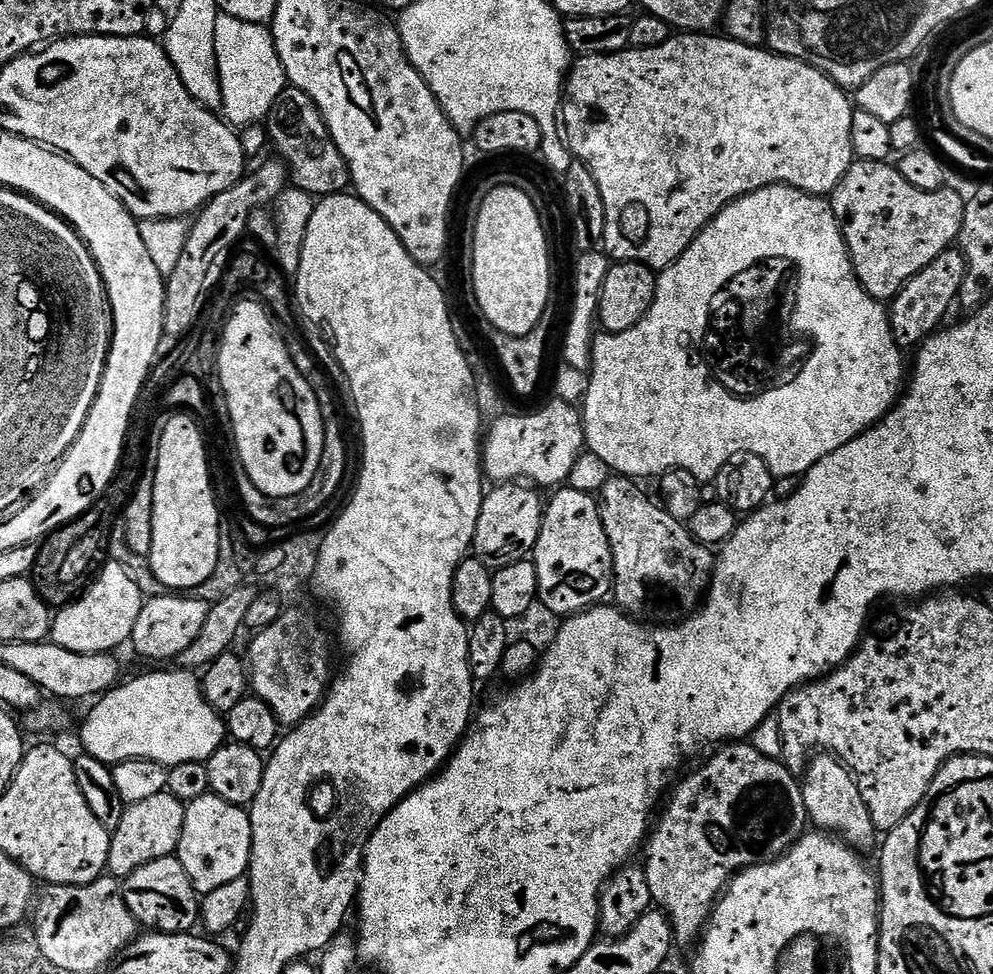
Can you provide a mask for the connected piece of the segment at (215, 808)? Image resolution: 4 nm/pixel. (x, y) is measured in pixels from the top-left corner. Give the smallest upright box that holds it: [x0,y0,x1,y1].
[174,794,252,894]

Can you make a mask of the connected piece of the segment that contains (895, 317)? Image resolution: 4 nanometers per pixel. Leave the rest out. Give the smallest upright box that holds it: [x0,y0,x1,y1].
[891,250,965,341]

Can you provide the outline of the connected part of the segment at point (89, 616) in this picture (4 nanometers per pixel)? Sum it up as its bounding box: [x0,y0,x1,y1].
[51,559,142,652]

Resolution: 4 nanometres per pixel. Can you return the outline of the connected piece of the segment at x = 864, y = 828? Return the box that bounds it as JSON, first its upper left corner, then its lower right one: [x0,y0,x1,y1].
[799,754,878,846]

